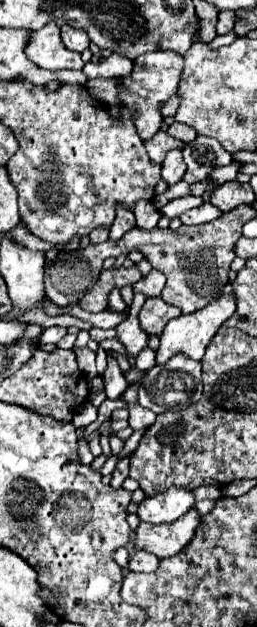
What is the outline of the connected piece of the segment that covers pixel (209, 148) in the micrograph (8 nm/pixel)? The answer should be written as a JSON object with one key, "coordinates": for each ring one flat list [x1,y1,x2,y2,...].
{"coordinates":[[198,136,194,142,184,146,184,162,188,170,182,176,182,180,194,184,202,182,210,174,210,170,230,164,232,156,216,142,216,138]]}

